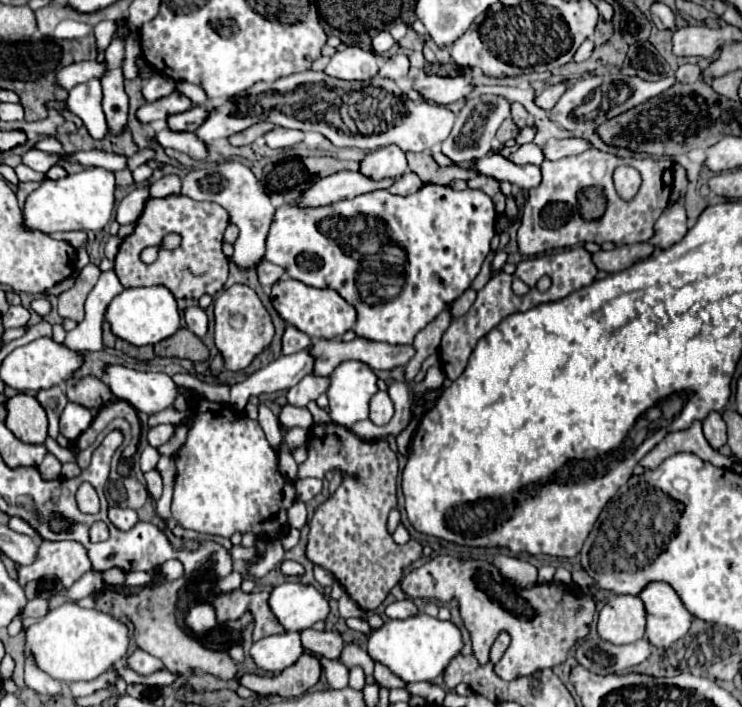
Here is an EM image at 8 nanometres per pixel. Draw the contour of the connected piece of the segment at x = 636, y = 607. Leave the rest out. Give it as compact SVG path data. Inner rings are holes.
M614 595L598 615L598 635L614 645L634 643L646 633L646 609L634 595Z

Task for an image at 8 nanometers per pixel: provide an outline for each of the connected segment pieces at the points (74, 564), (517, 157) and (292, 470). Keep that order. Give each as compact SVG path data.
M42 541L36 563L28 567L18 567L18 583L26 587L30 581L56 578L64 588L68 589L90 569L92 563L86 555L86 549L80 543Z
M526 143L526 145L520 145L508 159L518 165L524 165L524 163L540 165L544 161L544 151L536 143Z
M283 448L278 452L279 471L287 479L295 479L298 471L298 464L292 454Z

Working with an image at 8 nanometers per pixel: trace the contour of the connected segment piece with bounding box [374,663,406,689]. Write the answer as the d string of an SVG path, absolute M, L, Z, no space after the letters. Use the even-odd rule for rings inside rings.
M376 663L376 667L374 667L374 679L378 681L378 685L384 685L384 687L388 687L388 689L404 687L404 685L406 685L406 683L404 683L400 677L396 677L388 667L382 667L382 663Z

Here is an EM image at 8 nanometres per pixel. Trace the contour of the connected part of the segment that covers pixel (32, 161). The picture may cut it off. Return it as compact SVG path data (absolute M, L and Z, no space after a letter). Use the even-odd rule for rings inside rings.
M30 149L22 157L22 163L24 165L28 165L30 169L40 171L40 173L46 173L58 161L60 161L60 155L56 155L56 153L44 153L44 151L36 151L36 149Z

